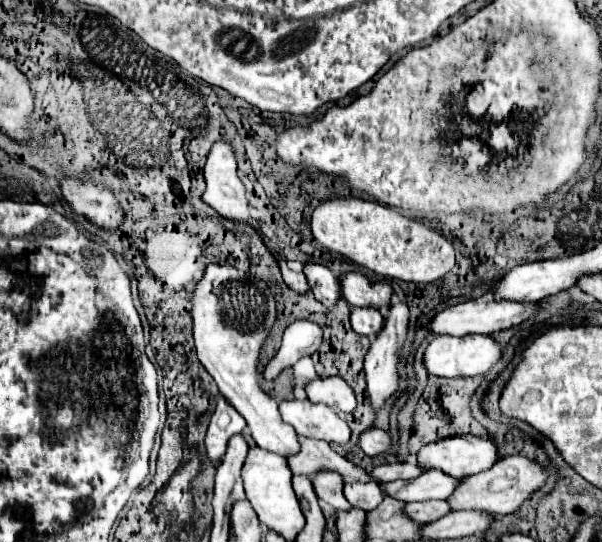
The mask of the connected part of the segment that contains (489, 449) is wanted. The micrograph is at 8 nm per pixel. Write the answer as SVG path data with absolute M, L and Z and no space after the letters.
M449 437L419 449L417 463L423 469L441 469L449 477L469 477L489 469L499 459L497 447L489 437Z

